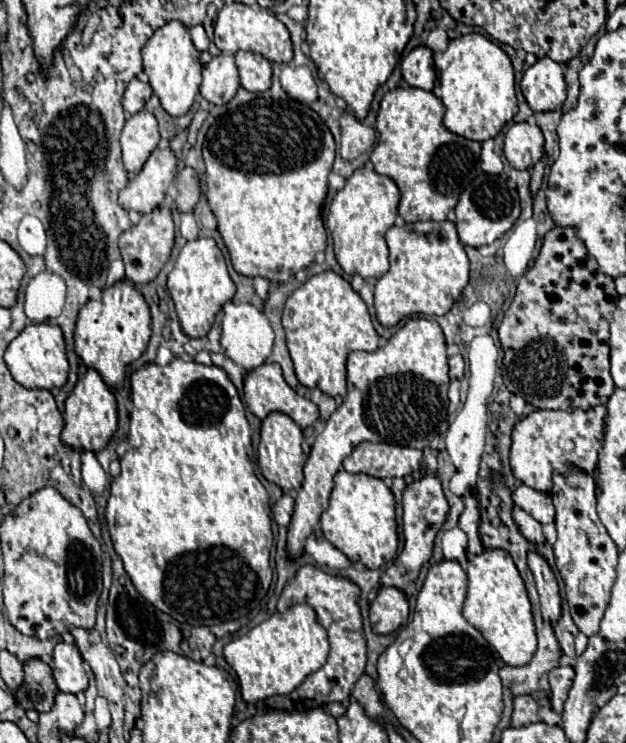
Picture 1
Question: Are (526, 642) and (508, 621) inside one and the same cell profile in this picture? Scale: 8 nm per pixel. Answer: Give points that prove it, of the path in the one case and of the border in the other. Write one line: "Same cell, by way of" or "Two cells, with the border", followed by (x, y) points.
Same cell, by way of (515, 635)

